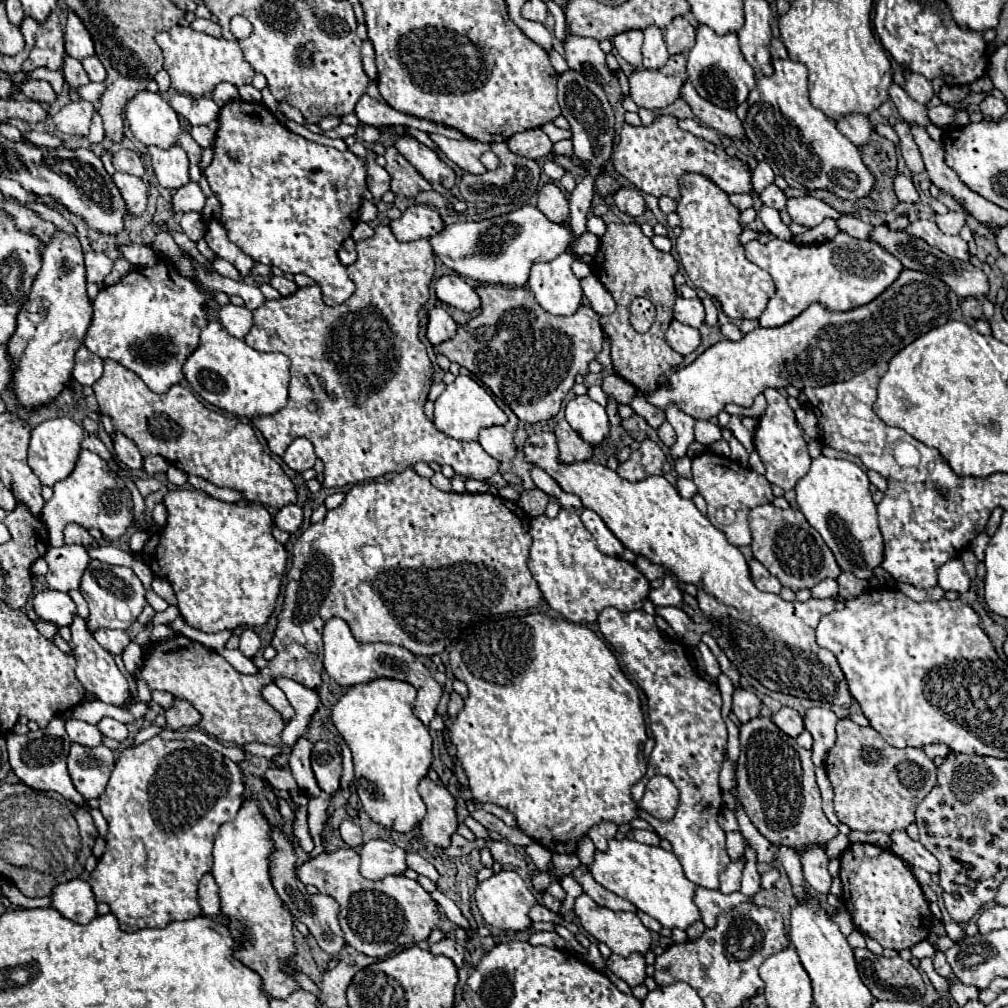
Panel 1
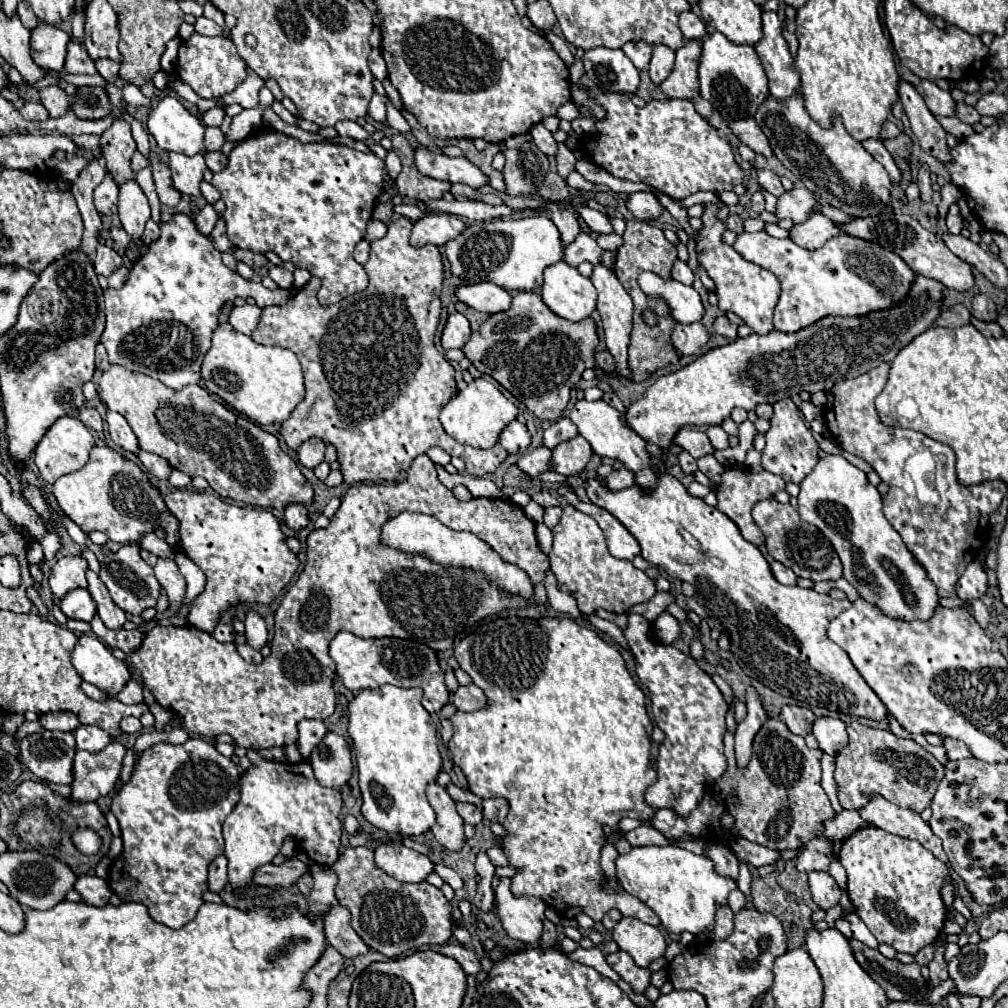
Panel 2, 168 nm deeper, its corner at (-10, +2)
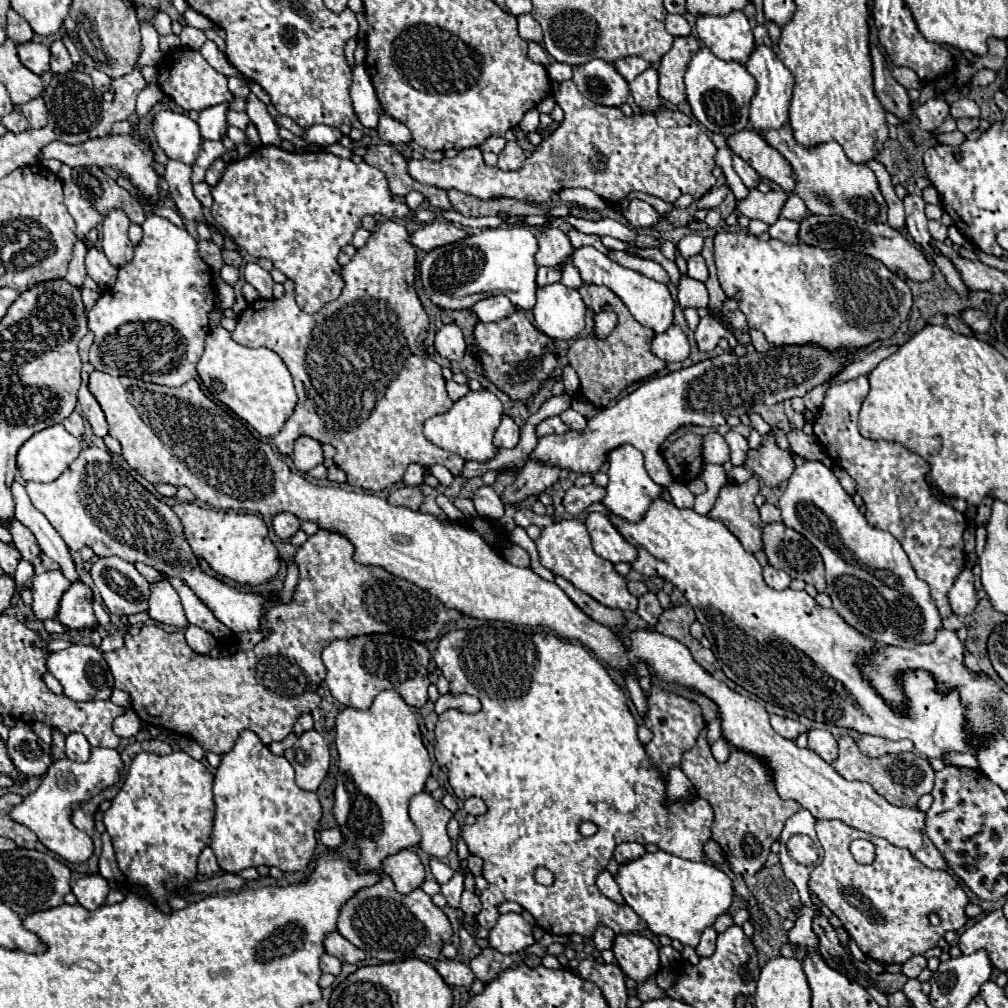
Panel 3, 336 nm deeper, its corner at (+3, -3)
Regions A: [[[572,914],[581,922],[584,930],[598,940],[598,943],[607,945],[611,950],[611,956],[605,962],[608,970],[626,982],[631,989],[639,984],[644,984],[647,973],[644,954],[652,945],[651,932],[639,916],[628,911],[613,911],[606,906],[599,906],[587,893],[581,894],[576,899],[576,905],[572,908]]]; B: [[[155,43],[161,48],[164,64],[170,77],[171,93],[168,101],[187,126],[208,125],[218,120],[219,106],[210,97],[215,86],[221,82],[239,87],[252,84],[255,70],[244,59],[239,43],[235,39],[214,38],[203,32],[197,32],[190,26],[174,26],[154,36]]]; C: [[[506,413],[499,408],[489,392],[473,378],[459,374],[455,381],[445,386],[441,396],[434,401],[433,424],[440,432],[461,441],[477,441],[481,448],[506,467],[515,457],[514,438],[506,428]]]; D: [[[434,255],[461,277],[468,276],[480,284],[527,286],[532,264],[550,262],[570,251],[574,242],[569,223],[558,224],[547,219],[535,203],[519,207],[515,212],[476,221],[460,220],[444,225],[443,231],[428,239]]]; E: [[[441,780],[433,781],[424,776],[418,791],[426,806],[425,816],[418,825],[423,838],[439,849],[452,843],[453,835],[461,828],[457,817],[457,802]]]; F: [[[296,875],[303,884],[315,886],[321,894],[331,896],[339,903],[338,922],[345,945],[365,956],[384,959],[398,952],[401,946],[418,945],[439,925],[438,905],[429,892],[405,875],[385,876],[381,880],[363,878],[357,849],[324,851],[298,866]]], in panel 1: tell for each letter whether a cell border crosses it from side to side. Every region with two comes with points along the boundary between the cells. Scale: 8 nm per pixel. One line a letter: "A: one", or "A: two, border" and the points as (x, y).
A: two, border (611, 953), (625, 957), (633, 951), (643, 954)
B: two, border (171, 91), (176, 90), (195, 97), (205, 94), (209, 96)
C: two, border (505, 426), (489, 425), (483, 427), (478, 432), (477, 440)
D: one
E: one
F: one

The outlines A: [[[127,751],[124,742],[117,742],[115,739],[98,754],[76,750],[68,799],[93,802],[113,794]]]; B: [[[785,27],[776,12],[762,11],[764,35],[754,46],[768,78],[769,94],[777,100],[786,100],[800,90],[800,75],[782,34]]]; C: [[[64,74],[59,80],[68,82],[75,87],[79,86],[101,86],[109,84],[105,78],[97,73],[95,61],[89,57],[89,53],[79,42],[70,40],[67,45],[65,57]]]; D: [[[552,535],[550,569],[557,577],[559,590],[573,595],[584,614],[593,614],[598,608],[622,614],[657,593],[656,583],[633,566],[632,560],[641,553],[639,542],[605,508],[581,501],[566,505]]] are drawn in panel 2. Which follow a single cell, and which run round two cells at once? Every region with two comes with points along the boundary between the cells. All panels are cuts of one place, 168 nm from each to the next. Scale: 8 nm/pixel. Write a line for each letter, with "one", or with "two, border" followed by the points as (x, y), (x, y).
A: one
B: one
C: two, border (65, 73), (67, 71), (73, 74), (97, 73)
D: two, border (572, 506), (587, 513), (595, 520), (603, 532), (606, 548), (613, 556), (631, 561)

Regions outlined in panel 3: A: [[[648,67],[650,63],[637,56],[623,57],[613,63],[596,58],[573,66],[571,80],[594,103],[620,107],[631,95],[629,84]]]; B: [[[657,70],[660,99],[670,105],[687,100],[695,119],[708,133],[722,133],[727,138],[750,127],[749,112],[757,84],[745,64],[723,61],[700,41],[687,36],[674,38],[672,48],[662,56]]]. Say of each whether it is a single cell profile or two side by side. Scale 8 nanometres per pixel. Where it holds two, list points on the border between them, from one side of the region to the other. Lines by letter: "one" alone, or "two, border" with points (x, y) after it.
A: two, border (613, 63), (613, 66), (629, 83)
B: two, border (702, 45), (691, 57), (685, 68), (683, 81), (686, 99)

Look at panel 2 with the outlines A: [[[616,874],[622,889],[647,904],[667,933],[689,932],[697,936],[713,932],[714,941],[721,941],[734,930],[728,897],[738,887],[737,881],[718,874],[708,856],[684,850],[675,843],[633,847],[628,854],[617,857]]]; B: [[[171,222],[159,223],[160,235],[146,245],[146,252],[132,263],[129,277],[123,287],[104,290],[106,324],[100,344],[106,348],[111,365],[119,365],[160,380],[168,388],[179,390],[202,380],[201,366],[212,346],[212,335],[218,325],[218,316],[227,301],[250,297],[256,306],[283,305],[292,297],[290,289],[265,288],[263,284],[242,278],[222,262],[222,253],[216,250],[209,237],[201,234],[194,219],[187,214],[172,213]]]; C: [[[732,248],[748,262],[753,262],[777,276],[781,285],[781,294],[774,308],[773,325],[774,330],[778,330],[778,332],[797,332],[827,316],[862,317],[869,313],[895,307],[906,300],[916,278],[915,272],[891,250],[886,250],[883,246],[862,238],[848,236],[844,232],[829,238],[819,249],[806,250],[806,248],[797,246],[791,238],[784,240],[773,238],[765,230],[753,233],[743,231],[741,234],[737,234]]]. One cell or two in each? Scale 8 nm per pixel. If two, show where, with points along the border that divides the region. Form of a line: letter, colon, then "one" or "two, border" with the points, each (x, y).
A: two, border (727, 905), (719, 905), (716, 908), (712, 931)
B: one
C: one

